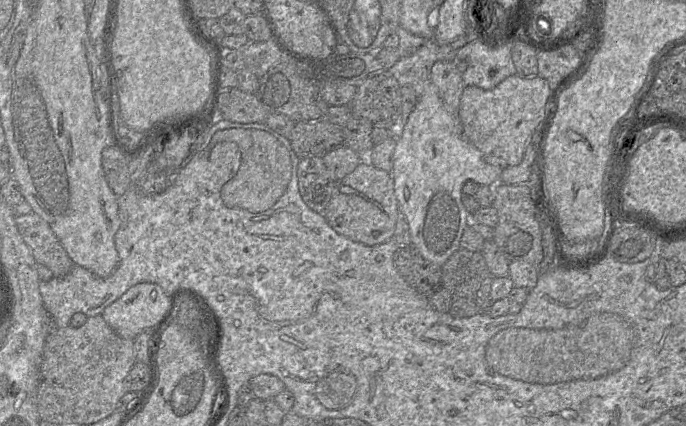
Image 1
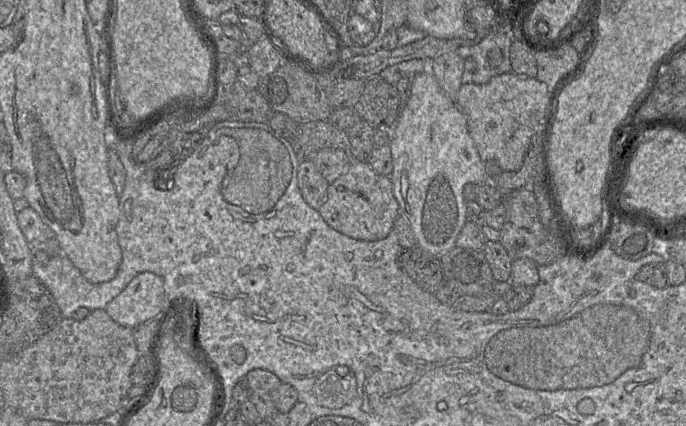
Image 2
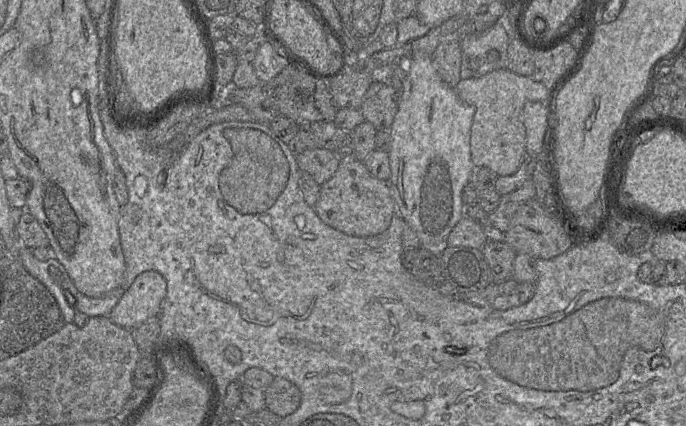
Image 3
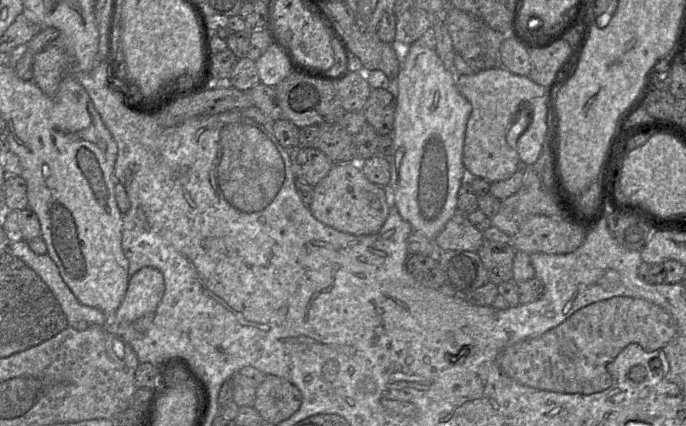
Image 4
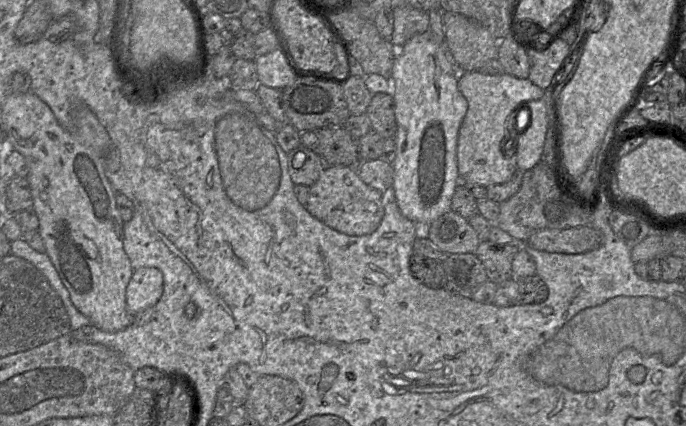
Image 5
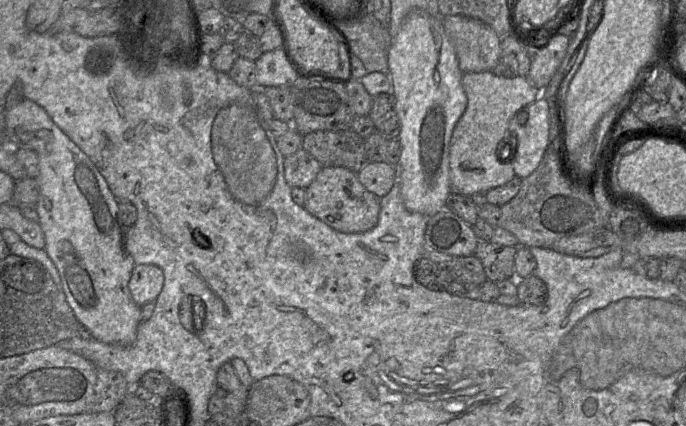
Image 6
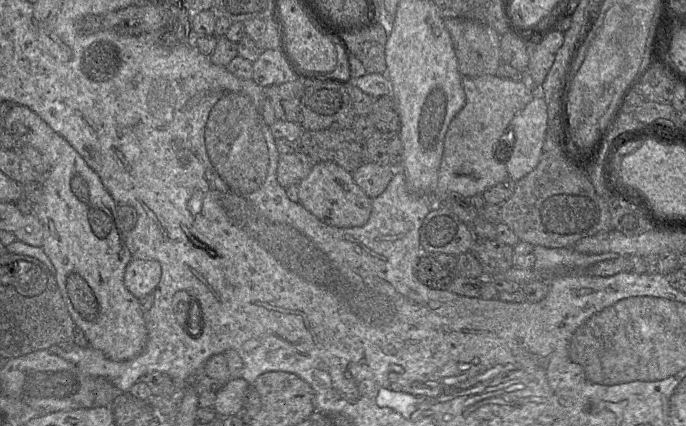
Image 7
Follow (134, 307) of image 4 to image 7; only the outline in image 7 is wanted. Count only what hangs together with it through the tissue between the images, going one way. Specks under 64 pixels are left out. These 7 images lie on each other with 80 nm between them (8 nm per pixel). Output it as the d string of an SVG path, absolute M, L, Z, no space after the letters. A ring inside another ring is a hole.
M132 259L124 272L124 285L136 298L141 299L153 293L162 275L162 268L156 260Z

